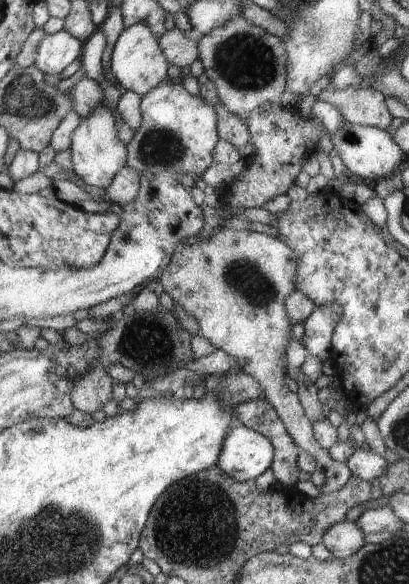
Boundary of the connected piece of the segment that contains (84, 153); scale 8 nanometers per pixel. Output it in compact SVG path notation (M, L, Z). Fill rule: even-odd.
M106 100L98 110L94 110L90 116L82 119L76 132L72 134L71 160L73 171L90 186L96 186L108 190L112 182L118 176L119 171L127 163L127 146L118 138L118 124L114 112L106 106Z

